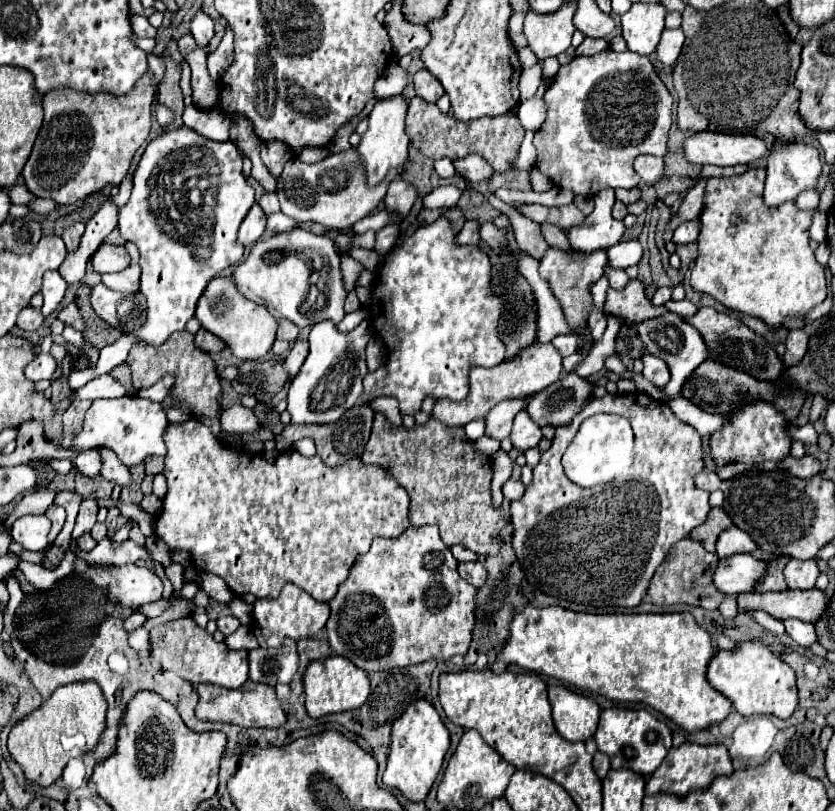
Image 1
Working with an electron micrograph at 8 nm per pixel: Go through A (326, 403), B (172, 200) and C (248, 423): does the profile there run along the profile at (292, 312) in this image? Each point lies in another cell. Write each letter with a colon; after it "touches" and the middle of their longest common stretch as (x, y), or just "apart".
A: touches (323, 321)
B: touches (242, 259)
C: apart

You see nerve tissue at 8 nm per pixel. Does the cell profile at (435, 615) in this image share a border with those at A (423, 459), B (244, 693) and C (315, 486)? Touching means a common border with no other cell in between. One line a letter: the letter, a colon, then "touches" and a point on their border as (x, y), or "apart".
A: touches (438, 531)
B: apart
C: touches (365, 553)

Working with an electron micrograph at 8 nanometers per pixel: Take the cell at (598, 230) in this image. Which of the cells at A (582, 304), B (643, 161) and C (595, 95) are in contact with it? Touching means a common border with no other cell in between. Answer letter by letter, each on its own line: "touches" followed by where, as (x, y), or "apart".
A: touches (595, 250)
B: apart
C: touches (603, 189)

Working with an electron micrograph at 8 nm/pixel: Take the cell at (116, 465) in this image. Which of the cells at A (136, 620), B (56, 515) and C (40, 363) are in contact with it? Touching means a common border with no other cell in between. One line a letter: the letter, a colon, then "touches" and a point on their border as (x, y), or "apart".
A: apart
B: apart
C: apart

